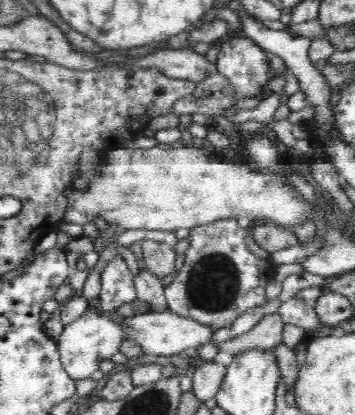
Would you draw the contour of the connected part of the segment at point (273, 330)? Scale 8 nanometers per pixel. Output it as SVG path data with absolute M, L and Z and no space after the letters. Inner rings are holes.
M277 312L264 315L256 326L248 329L242 336L235 336L226 342L222 341L222 344L217 346L220 359L230 357L237 352L244 352L248 348L278 346L283 343L284 323Z

